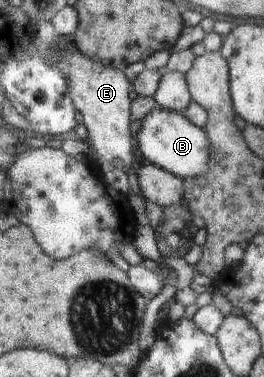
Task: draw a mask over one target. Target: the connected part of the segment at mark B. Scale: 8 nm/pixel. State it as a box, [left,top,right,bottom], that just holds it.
[137,106,211,179]

